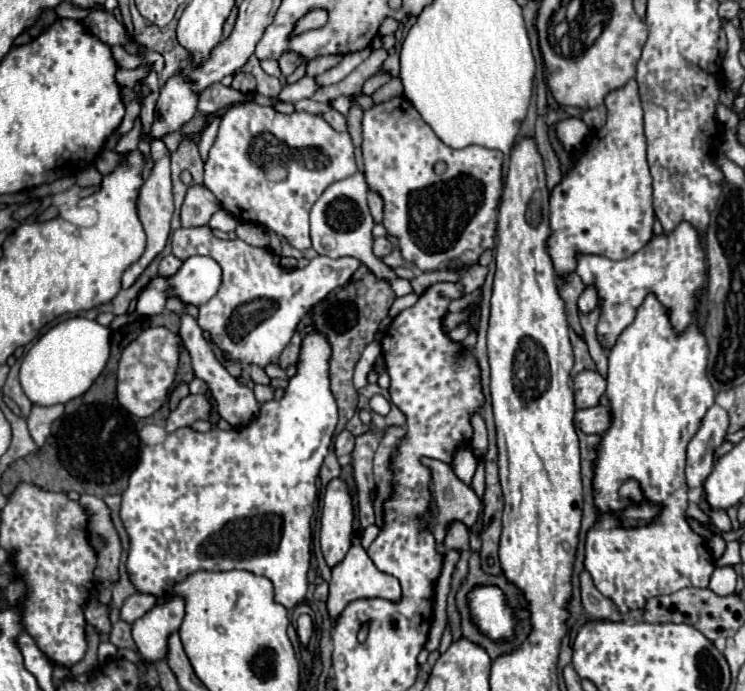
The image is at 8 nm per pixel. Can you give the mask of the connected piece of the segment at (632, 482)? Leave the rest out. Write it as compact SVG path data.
M628 479L624 481L624 485L620 487L620 497L622 499L628 499L632 505L638 505L644 501L644 495L642 495L642 489L640 489L640 483L636 479Z

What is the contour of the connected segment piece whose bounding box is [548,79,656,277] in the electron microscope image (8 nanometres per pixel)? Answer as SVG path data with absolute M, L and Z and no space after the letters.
M632 79L624 87L610 91L604 99L604 105L608 109L606 125L592 133L588 149L578 157L574 169L568 171L562 183L554 187L550 197L552 235L548 239L548 251L554 261L554 269L558 277L576 269L576 251L602 255L608 259L628 259L652 239L652 227L656 221L652 209L652 177L646 163L642 105L640 105L636 81Z

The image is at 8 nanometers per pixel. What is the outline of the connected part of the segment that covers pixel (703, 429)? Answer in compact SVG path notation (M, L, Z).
M712 405L704 415L698 433L690 439L686 449L686 485L688 489L702 487L710 475L714 451L722 445L728 429L728 411L720 405Z

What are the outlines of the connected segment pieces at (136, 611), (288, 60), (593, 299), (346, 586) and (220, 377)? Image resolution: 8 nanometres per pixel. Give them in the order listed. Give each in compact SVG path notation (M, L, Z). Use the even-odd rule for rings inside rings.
M134 593L126 599L124 607L120 609L120 619L126 623L134 623L136 619L144 617L152 607L156 607L156 595L150 593Z
M292 53L282 55L282 57L278 59L278 63L280 63L280 71L282 71L282 75L284 75L284 77L292 75L292 73L294 73L294 69L296 69L300 63L304 63L304 61L306 61L306 59L300 59L298 55L292 55Z
M586 285L584 291L582 291L582 295L580 295L580 299L578 299L578 309L582 313L590 313L596 307L596 303L598 303L598 291L596 291L596 287L594 285Z
M352 545L350 551L346 553L346 557L332 567L332 579L330 579L330 597L328 597L328 611L330 615L336 619L340 615L340 611L354 599L360 597L382 597L382 599L390 599L390 601L398 601L400 599L400 583L396 577L382 573L376 569L376 565L370 561L370 557L366 555L366 549L362 545Z
M182 315L182 325L180 325L180 337L182 337L182 343L184 347L188 349L190 357L192 357L192 369L194 369L194 375L204 379L212 391L212 397L216 401L216 409L220 413L222 419L226 419L230 425L238 427L238 425L246 425L250 423L252 419L256 419L258 415L258 401L254 399L254 393L246 387L246 385L240 385L224 367L222 363L214 357L208 341L202 337L202 329L198 327L196 319L192 319L190 315Z

